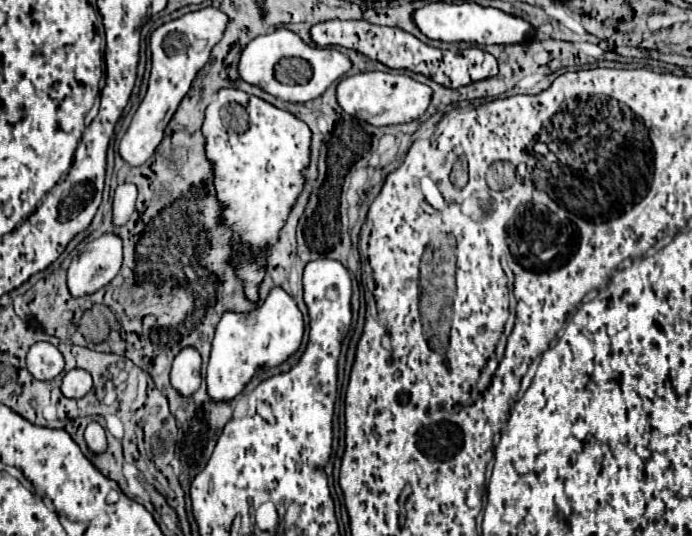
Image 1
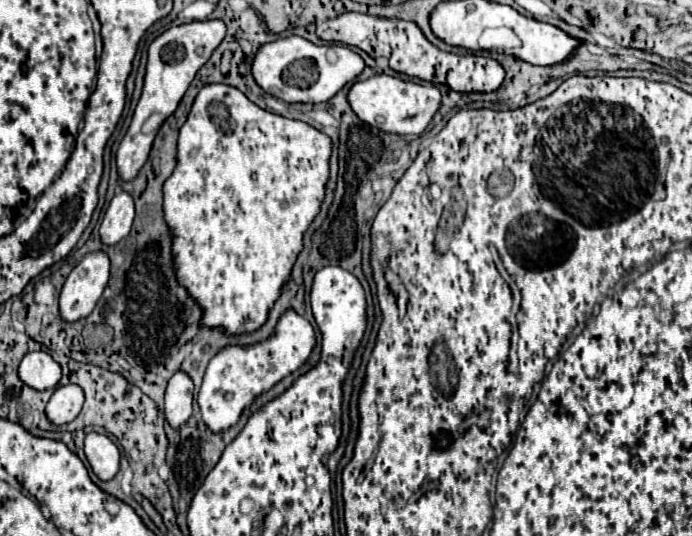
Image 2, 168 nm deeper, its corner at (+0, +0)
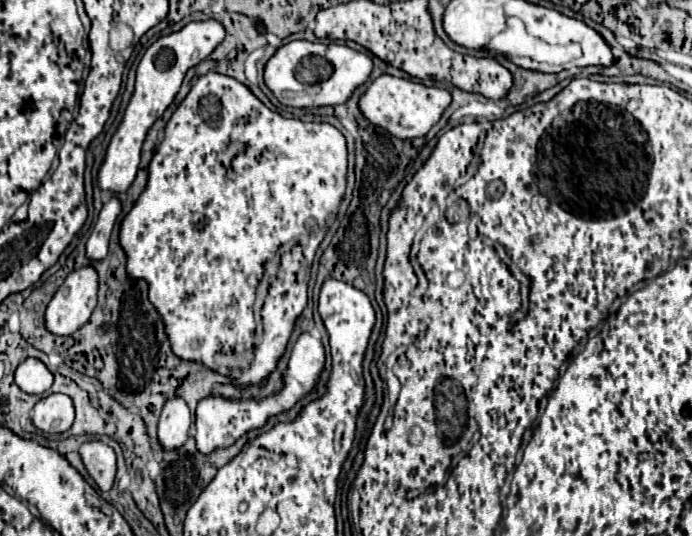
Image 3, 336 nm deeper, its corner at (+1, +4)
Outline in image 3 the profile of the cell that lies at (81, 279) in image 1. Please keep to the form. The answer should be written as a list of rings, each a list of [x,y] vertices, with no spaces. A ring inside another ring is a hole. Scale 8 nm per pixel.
[[[92,265],[72,271],[46,309],[46,327],[54,335],[72,335],[96,307],[98,273]]]

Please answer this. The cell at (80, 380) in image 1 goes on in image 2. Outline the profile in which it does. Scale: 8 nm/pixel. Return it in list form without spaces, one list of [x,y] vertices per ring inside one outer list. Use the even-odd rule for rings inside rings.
[[[77,385],[57,387],[45,407],[45,415],[47,415],[49,423],[53,423],[53,425],[71,423],[79,415],[83,401],[85,401],[85,397],[83,397],[81,387],[77,387]]]

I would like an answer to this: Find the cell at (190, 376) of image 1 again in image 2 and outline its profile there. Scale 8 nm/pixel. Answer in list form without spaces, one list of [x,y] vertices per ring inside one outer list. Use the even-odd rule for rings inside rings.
[[[175,373],[165,391],[165,419],[173,429],[183,427],[193,413],[193,381],[185,373]]]

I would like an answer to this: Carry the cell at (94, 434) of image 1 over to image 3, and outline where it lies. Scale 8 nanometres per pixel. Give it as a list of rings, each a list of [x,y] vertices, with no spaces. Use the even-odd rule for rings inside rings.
[[[86,441],[80,447],[80,457],[86,471],[96,481],[100,491],[110,491],[116,477],[116,453],[110,445],[102,441]]]

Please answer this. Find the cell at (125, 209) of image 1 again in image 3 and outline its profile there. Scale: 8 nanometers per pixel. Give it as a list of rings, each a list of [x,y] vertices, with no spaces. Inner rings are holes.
[[[112,197],[108,203],[104,203],[104,207],[98,215],[98,221],[96,221],[96,225],[90,233],[90,239],[86,243],[86,255],[92,261],[98,261],[98,259],[106,257],[110,235],[112,235],[112,229],[116,225],[116,219],[118,219],[120,211],[122,211],[122,201],[118,197]]]

